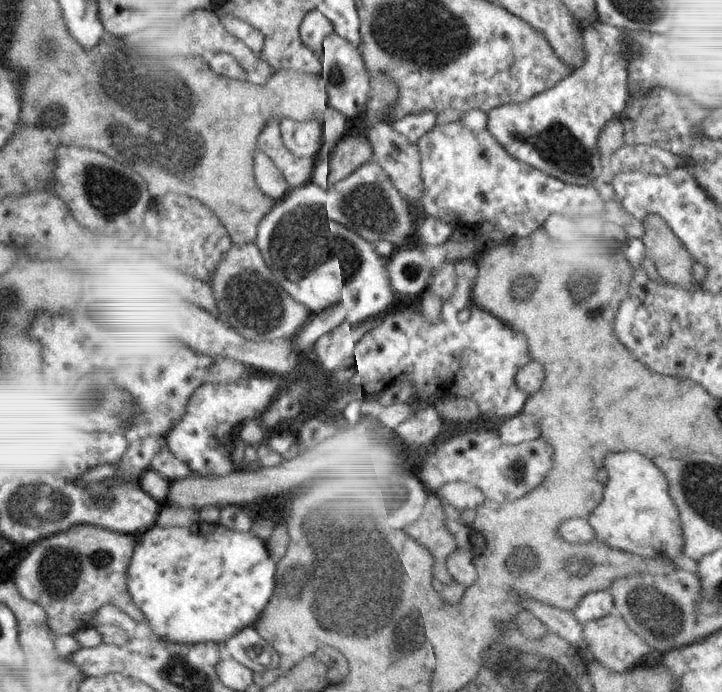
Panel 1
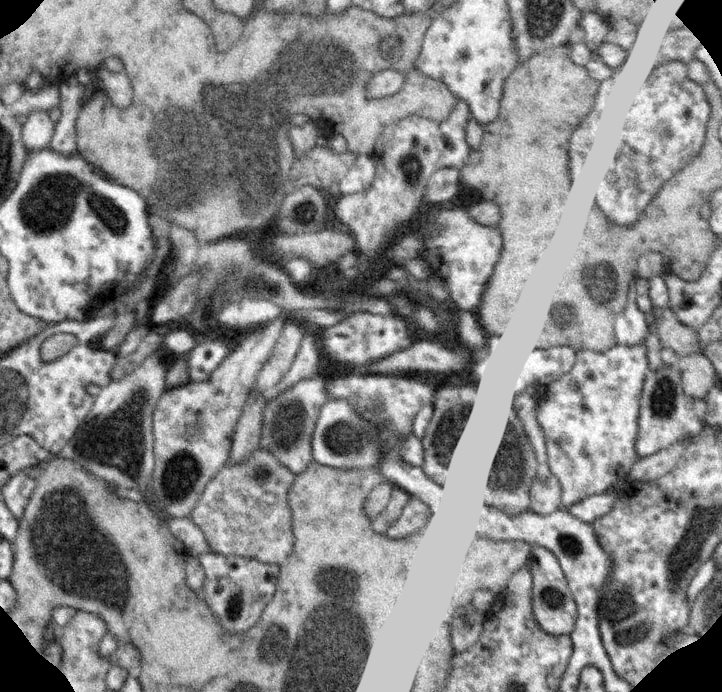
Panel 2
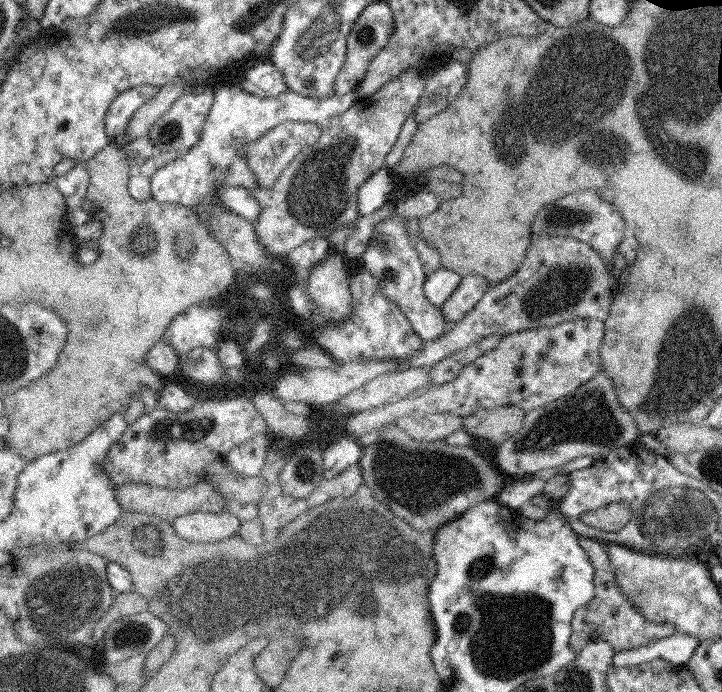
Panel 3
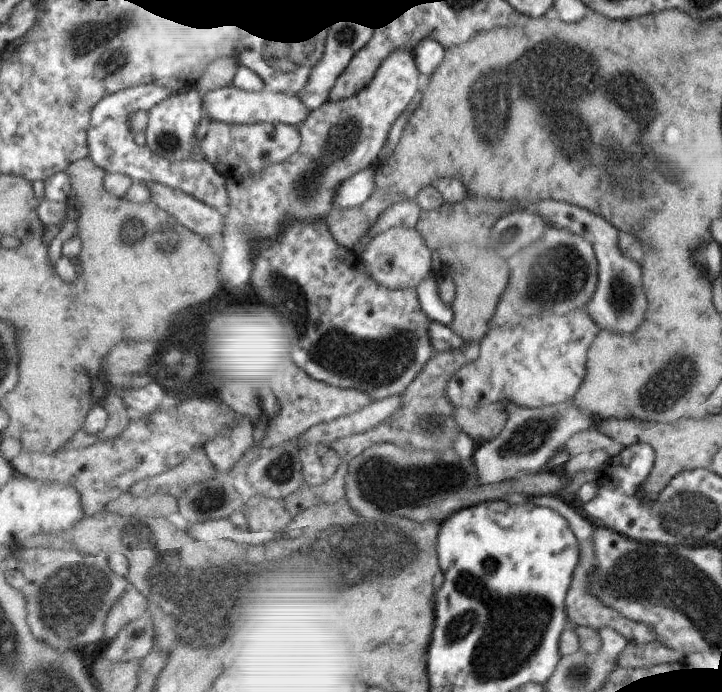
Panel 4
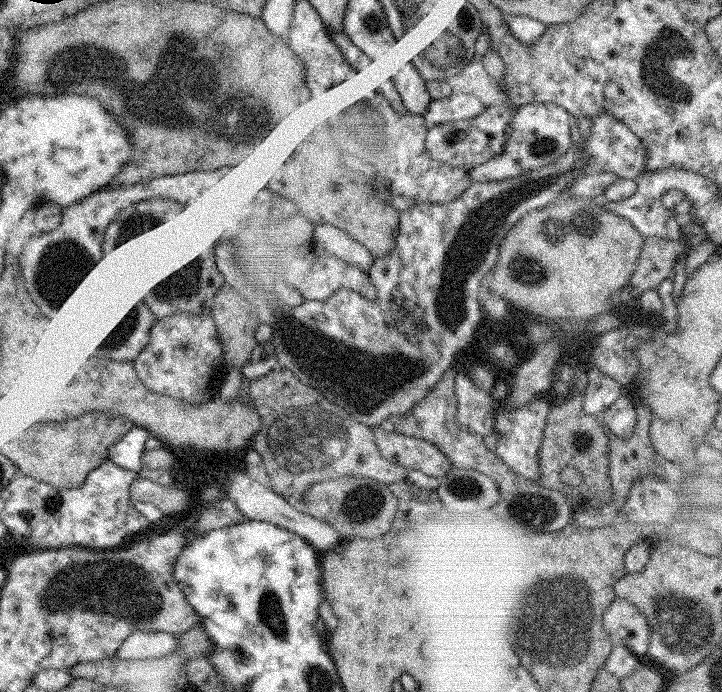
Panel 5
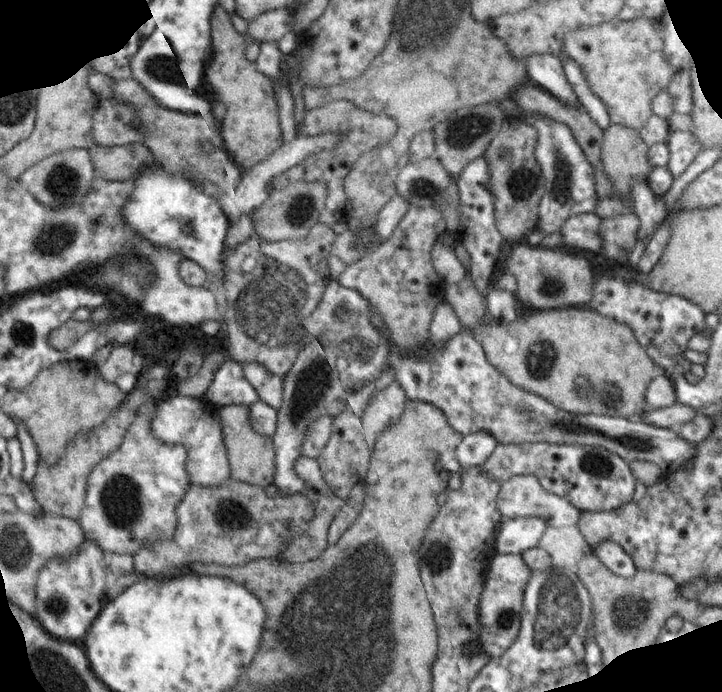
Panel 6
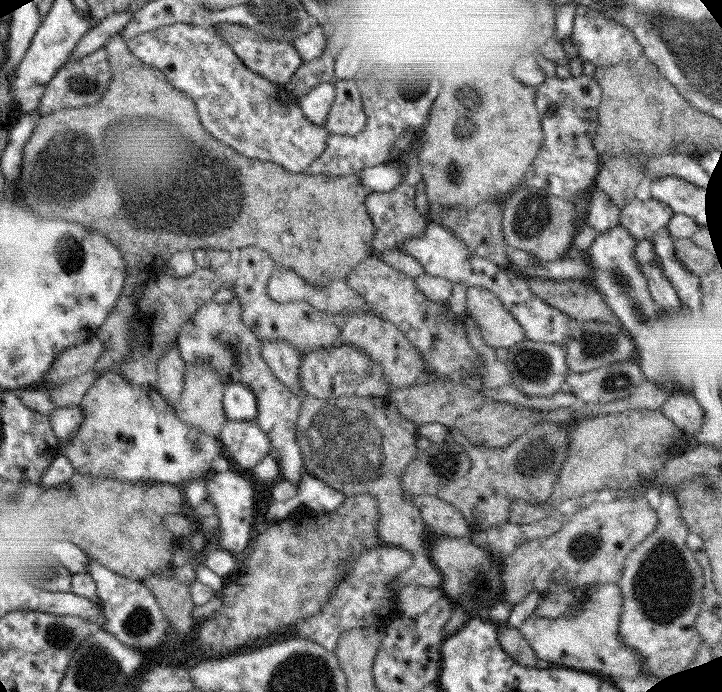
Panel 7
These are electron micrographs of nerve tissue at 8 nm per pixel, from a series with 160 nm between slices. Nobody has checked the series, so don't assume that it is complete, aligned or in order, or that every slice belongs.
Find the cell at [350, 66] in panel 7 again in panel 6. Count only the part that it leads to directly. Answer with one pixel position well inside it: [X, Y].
[615, 561]

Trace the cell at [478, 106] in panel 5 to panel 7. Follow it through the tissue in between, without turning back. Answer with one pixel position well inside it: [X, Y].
[314, 104]

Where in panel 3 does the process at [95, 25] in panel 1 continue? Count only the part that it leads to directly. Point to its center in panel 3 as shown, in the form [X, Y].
[605, 7]

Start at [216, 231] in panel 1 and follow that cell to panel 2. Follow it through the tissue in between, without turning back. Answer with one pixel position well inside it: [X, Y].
[242, 509]

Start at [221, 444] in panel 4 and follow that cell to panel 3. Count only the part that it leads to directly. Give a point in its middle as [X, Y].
[248, 460]

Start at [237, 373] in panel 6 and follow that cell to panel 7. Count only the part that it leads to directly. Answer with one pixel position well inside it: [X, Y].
[245, 442]

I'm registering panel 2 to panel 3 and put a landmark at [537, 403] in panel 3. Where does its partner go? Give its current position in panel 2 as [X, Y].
[174, 405]

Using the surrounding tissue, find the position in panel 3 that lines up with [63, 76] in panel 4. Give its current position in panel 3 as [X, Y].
[74, 73]

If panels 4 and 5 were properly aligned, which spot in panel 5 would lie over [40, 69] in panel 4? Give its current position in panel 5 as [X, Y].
[687, 83]

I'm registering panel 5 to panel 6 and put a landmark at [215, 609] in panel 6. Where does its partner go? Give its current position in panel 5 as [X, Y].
[110, 152]

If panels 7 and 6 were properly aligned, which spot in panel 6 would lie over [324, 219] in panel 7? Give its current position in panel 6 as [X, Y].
[431, 444]

